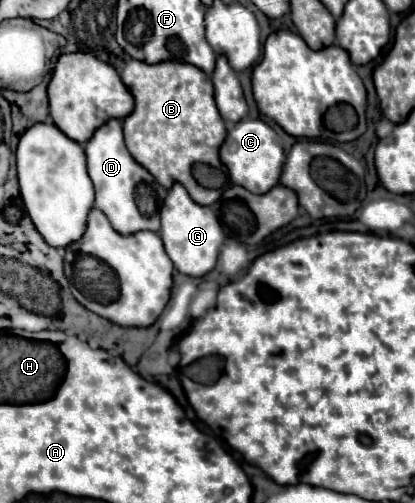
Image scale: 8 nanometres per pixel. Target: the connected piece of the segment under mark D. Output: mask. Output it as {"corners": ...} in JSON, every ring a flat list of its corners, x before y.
{"corners":[[112,118,104,126,100,126,100,130,96,130,96,134,84,144,84,152,88,156,88,174,96,188,94,206,108,216,112,228,124,236,130,236,142,230,158,232,160,230,158,214,144,216,136,204,136,186,142,182,154,182,154,178,128,154,124,146,120,120]]}

